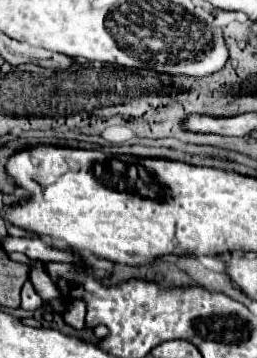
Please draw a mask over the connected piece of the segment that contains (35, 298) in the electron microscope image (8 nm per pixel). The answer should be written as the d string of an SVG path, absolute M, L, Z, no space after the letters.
M28 280L28 282L24 284L24 288L22 288L22 308L24 308L24 310L36 310L36 308L40 308L40 306L42 306L42 298L36 294L32 282Z

